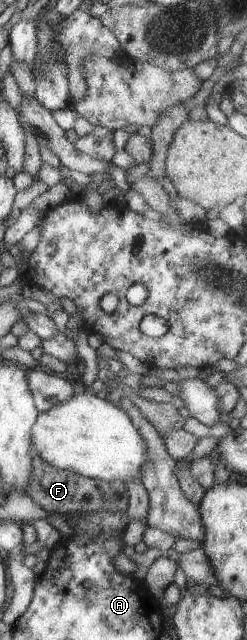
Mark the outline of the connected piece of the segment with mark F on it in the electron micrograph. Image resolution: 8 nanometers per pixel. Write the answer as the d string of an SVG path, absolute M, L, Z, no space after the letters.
M35 455L32 460L32 477L28 484L28 494L43 510L60 515L65 515L69 511L125 513L129 506L128 490L123 481L115 479L95 482L92 478L58 469Z

